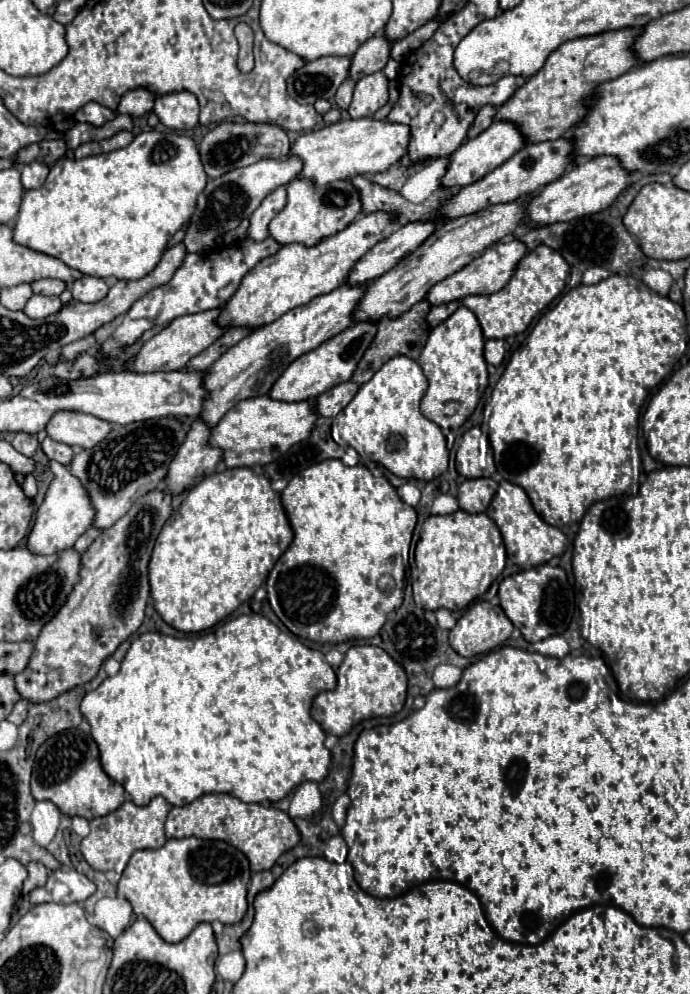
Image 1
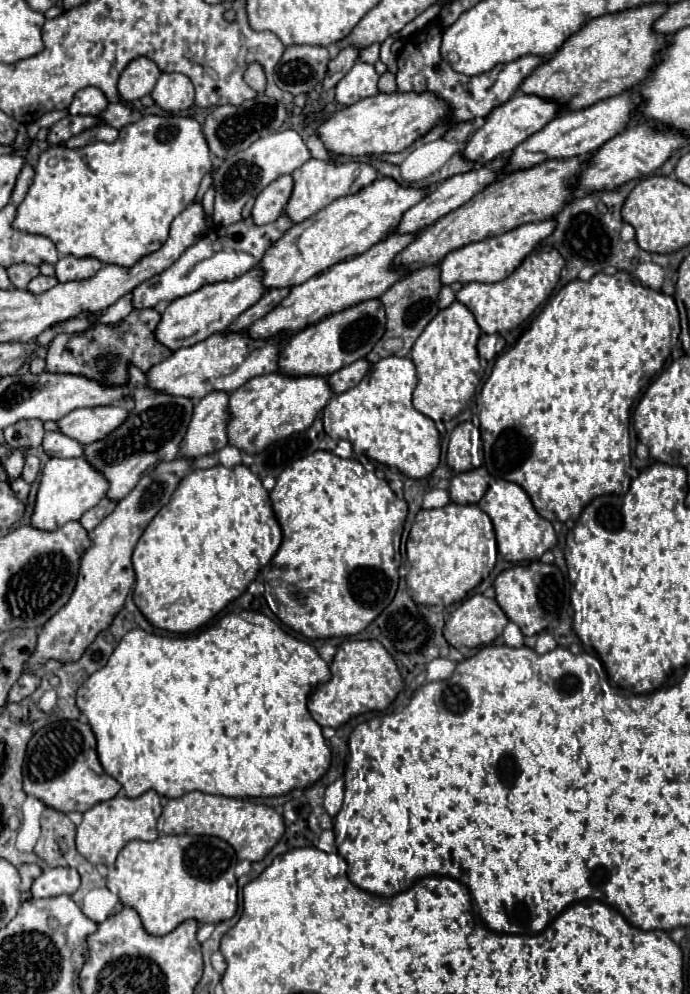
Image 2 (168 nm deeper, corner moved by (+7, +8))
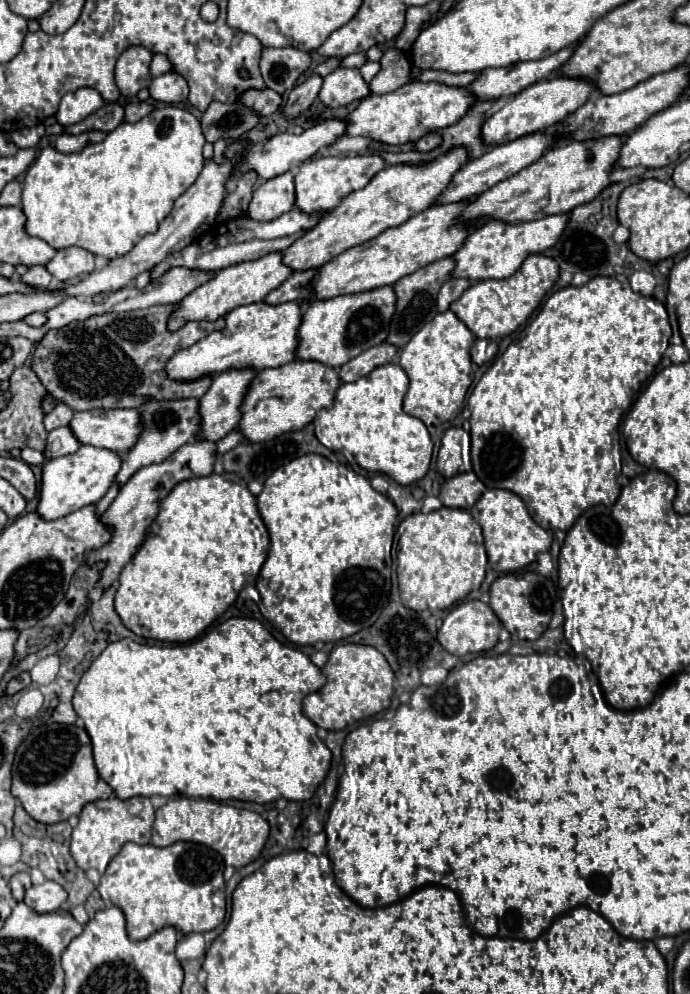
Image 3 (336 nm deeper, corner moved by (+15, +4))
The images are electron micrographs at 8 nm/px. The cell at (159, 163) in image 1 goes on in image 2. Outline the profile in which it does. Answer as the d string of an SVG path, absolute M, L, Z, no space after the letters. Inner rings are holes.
M149 114L135 124L121 128L115 142L89 144L89 158L81 150L69 150L61 144L45 150L35 166L35 180L17 208L13 228L51 238L59 254L97 256L103 264L129 268L141 256L161 248L173 218L195 200L201 178L211 166L213 162L205 134L193 116Z

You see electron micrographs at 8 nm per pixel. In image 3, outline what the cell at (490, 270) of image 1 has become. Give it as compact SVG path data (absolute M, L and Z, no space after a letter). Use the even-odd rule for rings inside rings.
M567 214L545 216L541 220L521 222L521 224L503 224L499 220L493 220L483 226L477 226L469 232L463 246L451 256L455 260L451 278L465 278L471 282L509 278L513 272L517 272L517 268L523 264L527 256L551 248L565 230L565 224L567 224Z

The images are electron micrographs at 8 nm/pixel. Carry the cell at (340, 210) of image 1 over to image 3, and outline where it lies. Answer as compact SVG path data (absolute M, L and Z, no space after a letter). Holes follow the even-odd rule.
M349 156L349 158L311 158L301 164L295 174L295 206L305 214L329 212L343 196L367 186L367 182L387 164L379 156Z

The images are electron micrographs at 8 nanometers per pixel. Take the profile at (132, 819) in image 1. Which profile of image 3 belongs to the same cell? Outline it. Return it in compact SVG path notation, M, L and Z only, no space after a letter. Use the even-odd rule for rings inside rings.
M111 796L105 800L85 804L83 812L79 814L79 824L73 828L71 856L75 858L75 862L81 870L97 868L99 872L105 872L109 860L121 850L123 844L127 844L127 842L149 844L151 842L153 814L155 814L155 810L153 810L149 798L143 798L143 796L135 796L129 800Z

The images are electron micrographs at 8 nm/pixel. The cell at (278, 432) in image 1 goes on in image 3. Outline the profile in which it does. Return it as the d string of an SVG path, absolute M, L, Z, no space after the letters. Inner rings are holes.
M293 360L279 368L261 370L257 372L257 376L253 378L253 382L245 392L237 430L249 442L265 442L285 432L301 430L309 422L313 422L315 414L321 408L329 408L333 404L333 396L339 386L341 382L339 382L337 370L313 360L309 362Z

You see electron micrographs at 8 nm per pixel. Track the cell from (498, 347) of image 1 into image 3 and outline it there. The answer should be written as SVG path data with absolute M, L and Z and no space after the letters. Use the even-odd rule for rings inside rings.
M476 339L471 346L471 360L480 366L494 359L497 352L498 346L492 340Z

